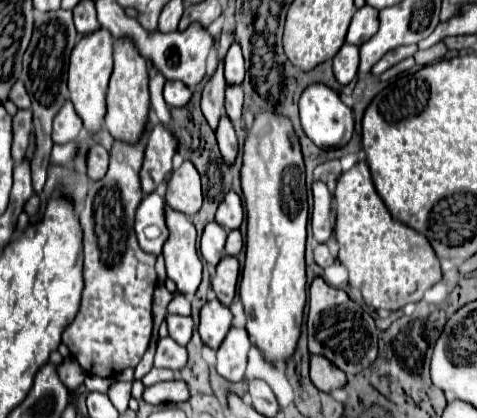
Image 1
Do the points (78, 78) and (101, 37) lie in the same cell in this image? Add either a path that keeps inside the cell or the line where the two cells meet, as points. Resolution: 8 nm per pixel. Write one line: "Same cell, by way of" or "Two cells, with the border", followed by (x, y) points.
Same cell, by way of (75, 77)

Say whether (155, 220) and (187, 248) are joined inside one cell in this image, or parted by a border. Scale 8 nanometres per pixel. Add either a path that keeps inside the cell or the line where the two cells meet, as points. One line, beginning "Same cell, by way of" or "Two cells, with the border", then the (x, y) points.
Two cells, with the border (162, 255), (165, 242), (169, 239), (169, 229), (167, 228), (167, 223), (165, 220), (166, 207)

